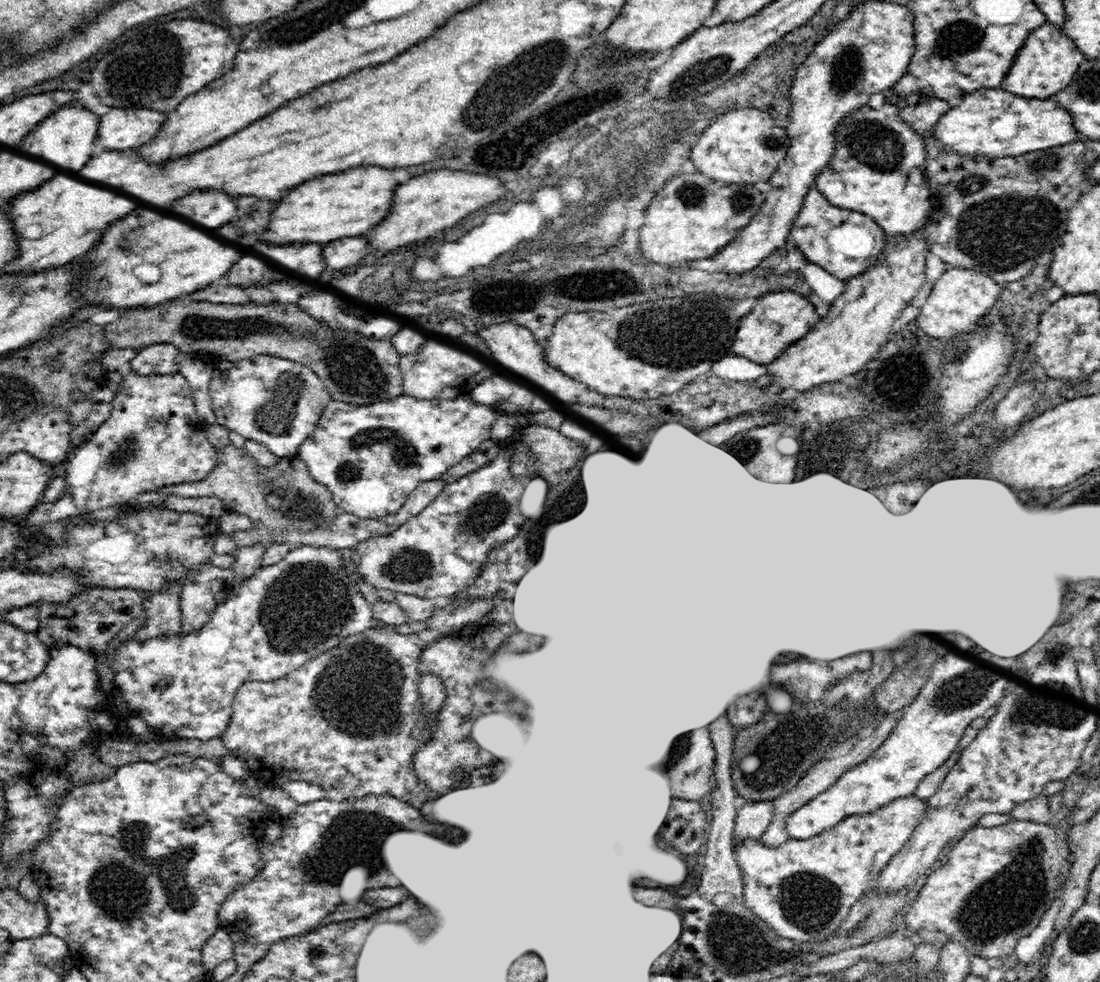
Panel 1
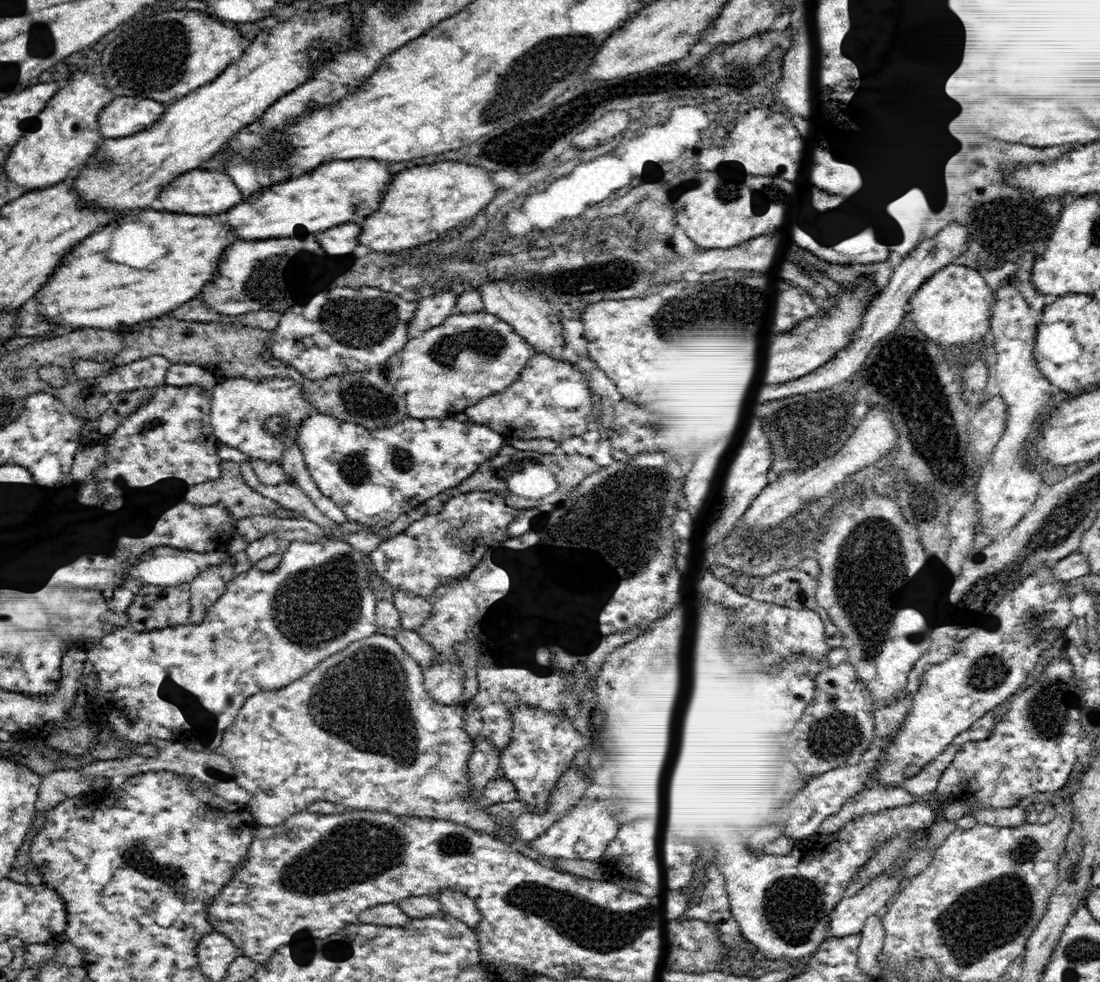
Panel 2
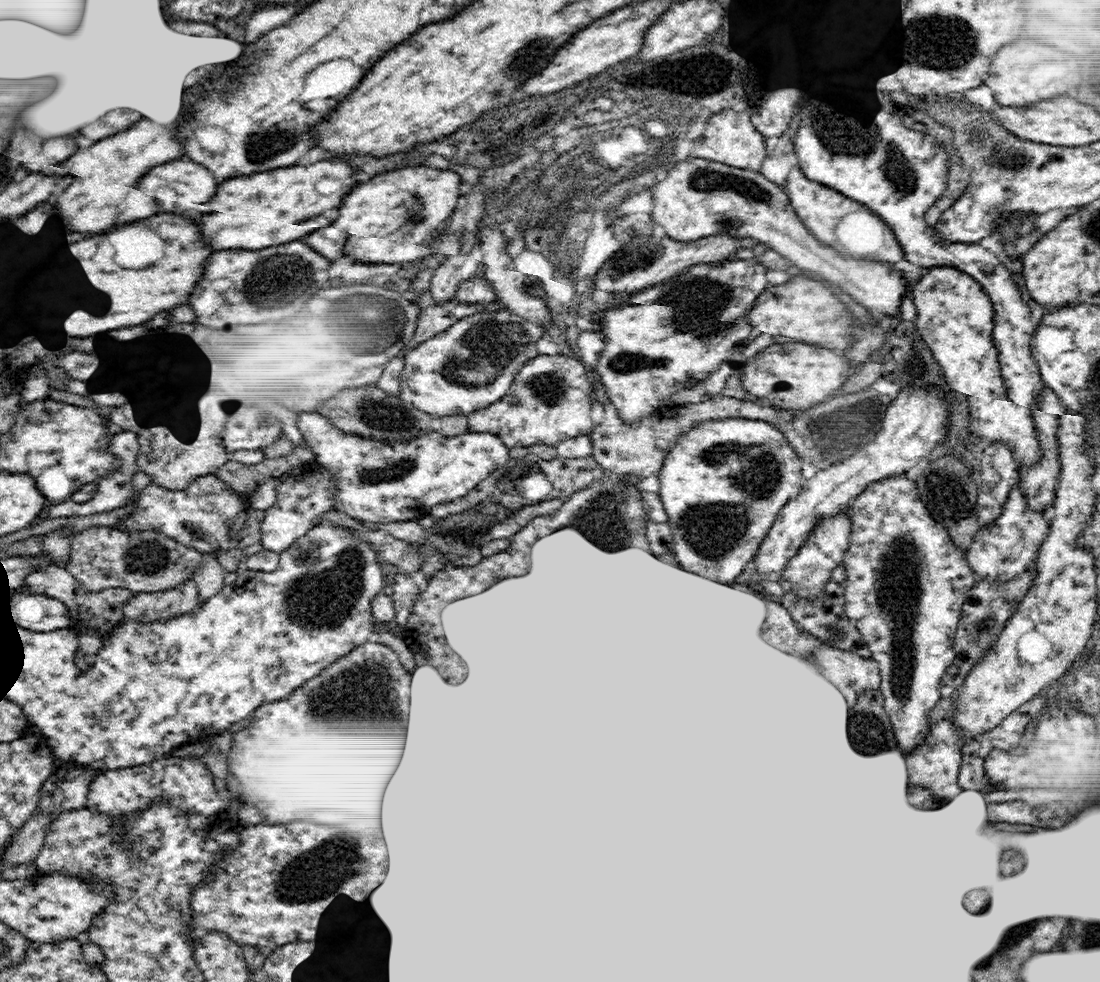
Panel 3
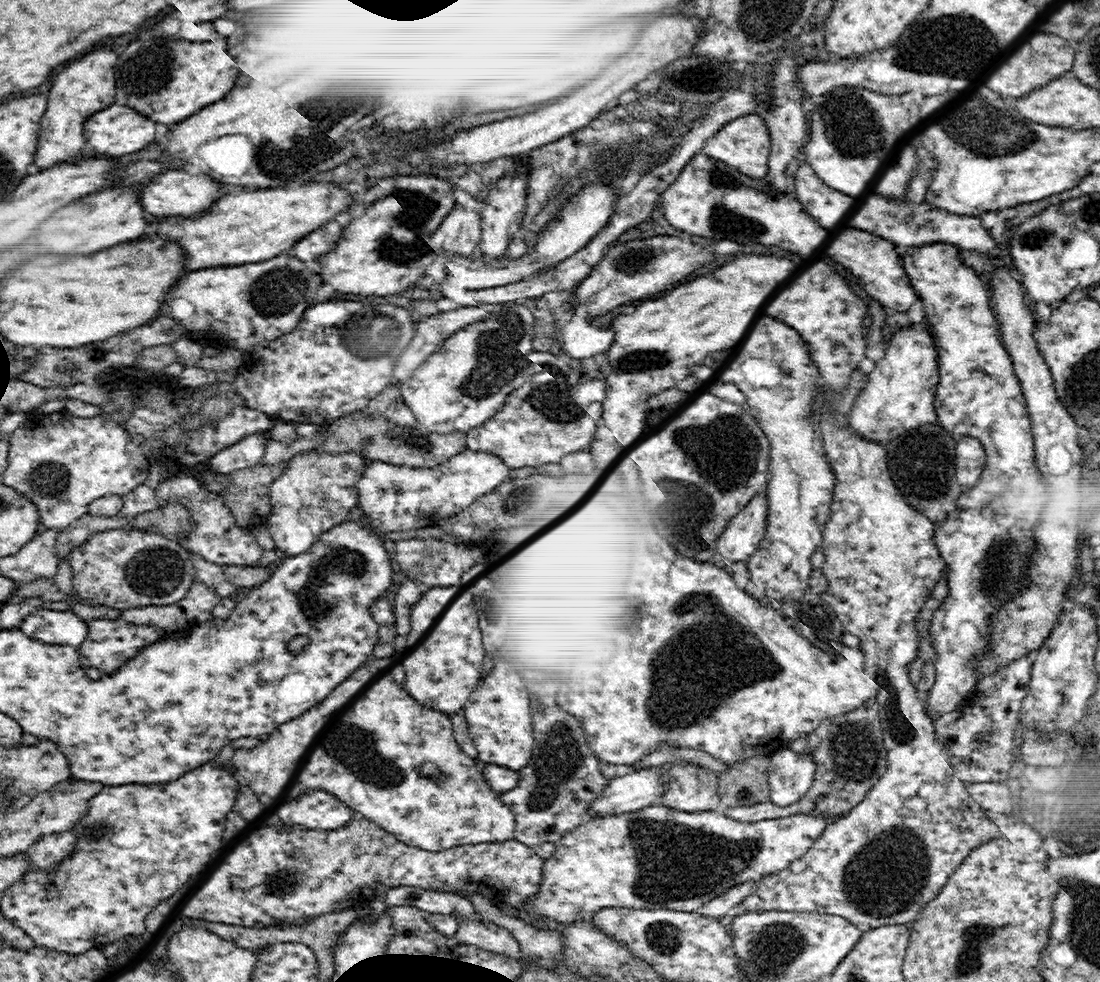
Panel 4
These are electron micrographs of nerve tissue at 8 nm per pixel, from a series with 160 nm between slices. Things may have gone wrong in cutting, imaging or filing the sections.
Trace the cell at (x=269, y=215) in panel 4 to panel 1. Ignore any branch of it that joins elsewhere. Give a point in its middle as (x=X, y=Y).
(x=322, y=210)

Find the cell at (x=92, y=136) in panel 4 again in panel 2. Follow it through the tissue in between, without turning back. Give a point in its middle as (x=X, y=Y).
(x=124, y=117)

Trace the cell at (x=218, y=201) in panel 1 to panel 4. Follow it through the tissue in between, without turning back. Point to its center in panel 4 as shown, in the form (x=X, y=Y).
(x=174, y=193)

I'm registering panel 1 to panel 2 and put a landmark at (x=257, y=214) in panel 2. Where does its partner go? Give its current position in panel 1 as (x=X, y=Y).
(x=245, y=227)

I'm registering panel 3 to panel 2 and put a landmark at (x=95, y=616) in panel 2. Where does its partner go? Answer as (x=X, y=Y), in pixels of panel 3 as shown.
(x=100, y=617)

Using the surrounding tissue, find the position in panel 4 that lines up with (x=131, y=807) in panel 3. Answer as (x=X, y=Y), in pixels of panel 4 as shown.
(x=140, y=824)

